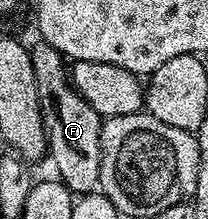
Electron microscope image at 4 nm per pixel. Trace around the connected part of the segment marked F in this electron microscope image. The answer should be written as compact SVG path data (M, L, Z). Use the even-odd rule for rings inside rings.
M43 43L31 46L34 79L38 87L38 103L48 136L47 156L52 157L55 176L73 194L91 193L100 184L100 127L102 119L90 103L72 85L70 65L63 53Z

